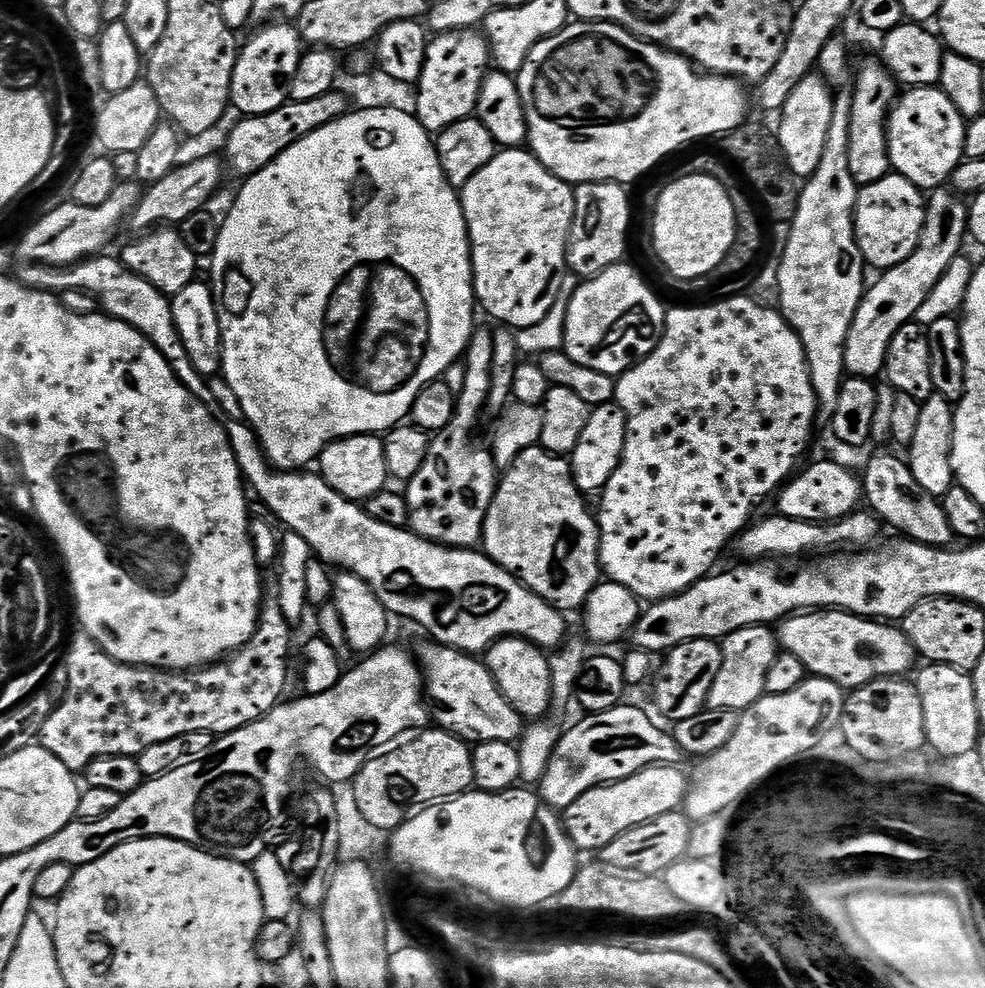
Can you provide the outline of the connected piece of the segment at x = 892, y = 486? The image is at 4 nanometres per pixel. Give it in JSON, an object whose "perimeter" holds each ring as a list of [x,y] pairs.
{"perimeter":[[[876,452],[867,457],[862,468],[863,499],[868,500],[867,507],[885,525],[900,531],[901,537],[914,540],[918,544],[925,544],[931,548],[946,548],[953,543],[954,537],[950,530],[950,522],[946,522],[946,510],[943,503],[937,497],[932,496],[922,486],[918,486],[918,481],[914,479],[914,474],[908,468],[908,461],[903,455],[895,456],[892,452]]]}

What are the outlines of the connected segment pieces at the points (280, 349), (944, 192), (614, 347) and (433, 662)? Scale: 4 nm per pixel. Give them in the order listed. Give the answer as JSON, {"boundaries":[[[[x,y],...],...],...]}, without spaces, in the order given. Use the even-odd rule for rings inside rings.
{"boundaries":[[[[359,109],[350,110],[345,116],[339,116],[334,122],[306,134],[294,146],[290,146],[274,162],[270,162],[262,170],[258,170],[252,176],[243,181],[240,193],[236,196],[236,201],[232,204],[232,209],[228,212],[228,217],[223,218],[219,225],[217,234],[216,248],[210,255],[212,262],[212,280],[210,287],[214,298],[216,299],[216,309],[220,319],[220,333],[224,343],[224,362],[222,365],[222,378],[238,394],[238,402],[244,411],[243,419],[251,426],[252,431],[256,433],[256,439],[260,441],[261,448],[264,449],[265,456],[275,467],[281,470],[304,470],[309,467],[311,462],[319,461],[324,447],[332,444],[335,440],[345,440],[347,436],[367,436],[369,434],[387,434],[393,428],[403,425],[409,419],[414,398],[422,394],[422,390],[430,382],[441,379],[444,373],[448,371],[451,364],[457,363],[463,357],[468,348],[468,339],[472,336],[474,321],[472,321],[472,304],[474,308],[474,289],[472,287],[472,247],[468,241],[468,227],[464,211],[460,205],[460,197],[457,189],[452,187],[446,174],[442,170],[442,162],[436,153],[436,145],[433,137],[426,131],[416,119],[415,115],[404,114],[394,109]]],[[[948,186],[935,189],[926,200],[924,225],[914,254],[910,254],[906,262],[898,262],[898,266],[883,269],[877,275],[880,277],[867,285],[864,297],[860,299],[854,322],[850,322],[850,334],[846,334],[844,370],[849,377],[876,378],[883,373],[894,334],[916,320],[922,302],[930,298],[930,290],[934,290],[938,278],[946,274],[946,266],[961,255],[963,248],[960,247],[967,236],[968,204],[965,197]]],[[[628,262],[615,264],[577,286],[574,298],[570,298],[570,310],[566,310],[562,351],[578,366],[618,378],[658,346],[665,315],[665,305],[660,305],[651,286]]],[[[427,643],[421,646],[420,654],[418,652],[418,667],[422,673],[422,688],[426,693],[431,723],[437,729],[448,732],[452,736],[459,736],[461,740],[471,742],[473,745],[482,742],[516,744],[525,731],[526,721],[523,716],[516,713],[514,706],[510,706],[502,690],[498,690],[483,659],[466,652],[459,652],[456,648],[447,648],[445,644]]]]}

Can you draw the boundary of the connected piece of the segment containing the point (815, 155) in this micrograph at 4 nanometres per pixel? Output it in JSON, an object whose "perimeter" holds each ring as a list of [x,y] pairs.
{"perimeter":[[[813,74],[802,78],[802,82],[794,86],[794,94],[786,98],[786,106],[778,113],[780,148],[784,151],[785,162],[795,176],[807,178],[814,174],[814,170],[818,170],[818,162],[826,146],[826,134],[830,131],[833,99],[834,94],[828,81],[819,74]]]}

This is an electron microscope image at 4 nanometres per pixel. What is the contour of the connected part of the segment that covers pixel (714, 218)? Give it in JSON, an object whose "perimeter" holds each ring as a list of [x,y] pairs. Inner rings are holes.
{"perimeter":[[[680,174],[673,184],[668,184],[664,188],[664,193],[656,200],[656,213],[652,216],[652,244],[656,247],[656,256],[664,263],[666,271],[676,280],[689,280],[690,278],[702,278],[702,274],[710,274],[710,270],[714,270],[714,266],[718,266],[718,262],[722,262],[722,258],[726,258],[728,251],[734,246],[734,238],[736,237],[736,215],[734,214],[734,206],[730,202],[730,194],[726,194],[726,190],[721,184],[714,179],[713,176],[702,176],[699,174]]]}

